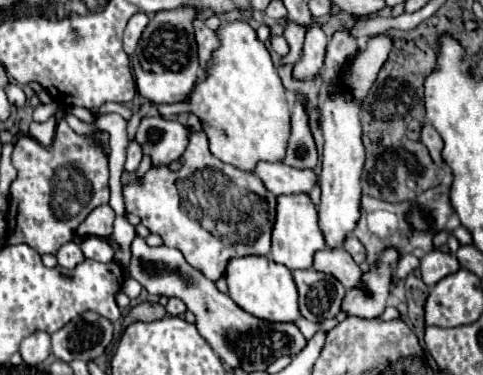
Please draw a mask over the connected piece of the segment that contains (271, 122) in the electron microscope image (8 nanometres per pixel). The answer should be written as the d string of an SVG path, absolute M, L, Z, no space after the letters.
M235 21L235 23L223 23L217 31L217 37L221 41L221 47L213 53L211 65L207 67L209 77L199 83L191 95L191 103L175 103L175 105L159 105L159 115L179 115L183 111L195 113L201 119L203 129L207 131L211 153L221 159L223 163L229 163L241 171L253 171L253 167L259 161L269 163L281 163L285 159L285 143L289 143L289 127L291 127L291 111L289 111L289 99L287 91L281 85L281 79L277 75L277 69L273 67L271 55L265 49L265 45L257 39L257 33L249 23Z

